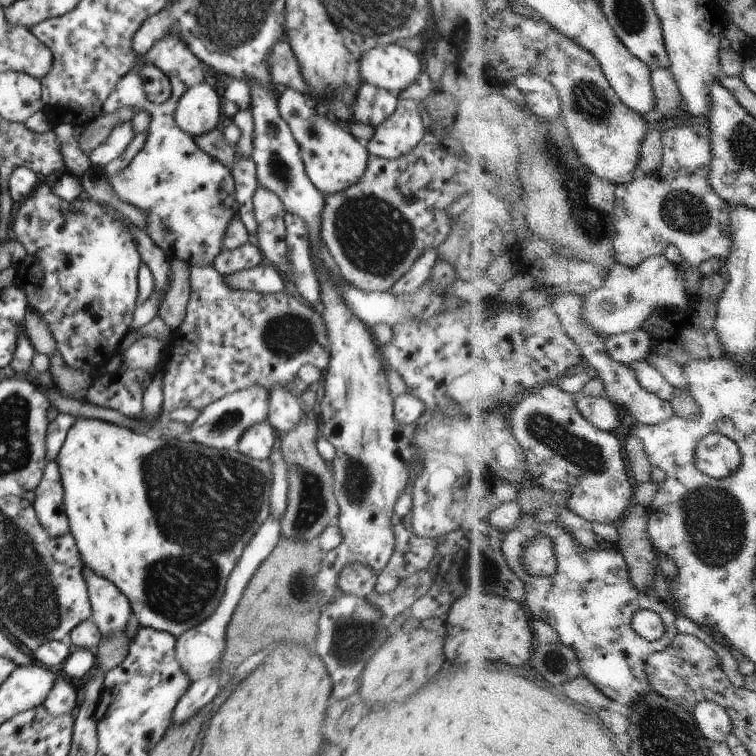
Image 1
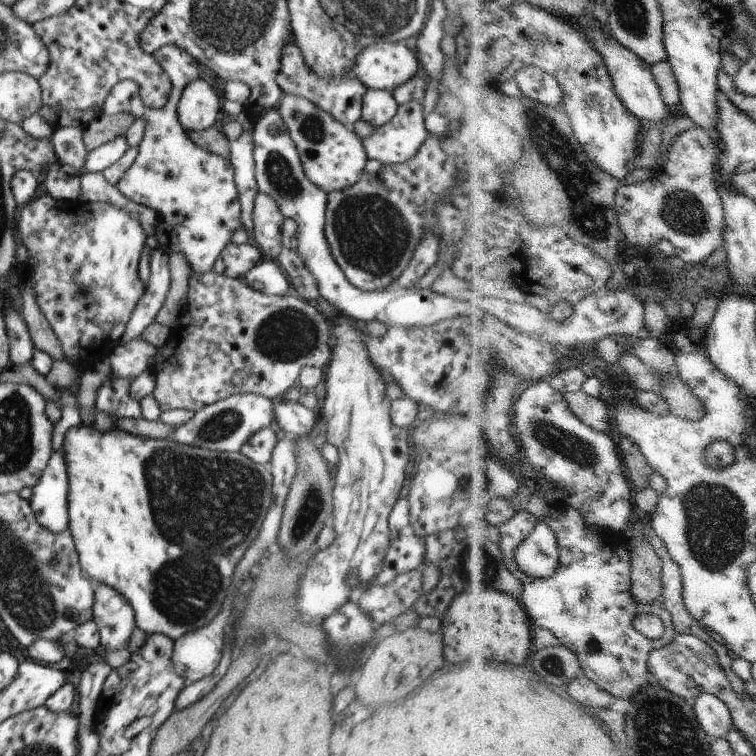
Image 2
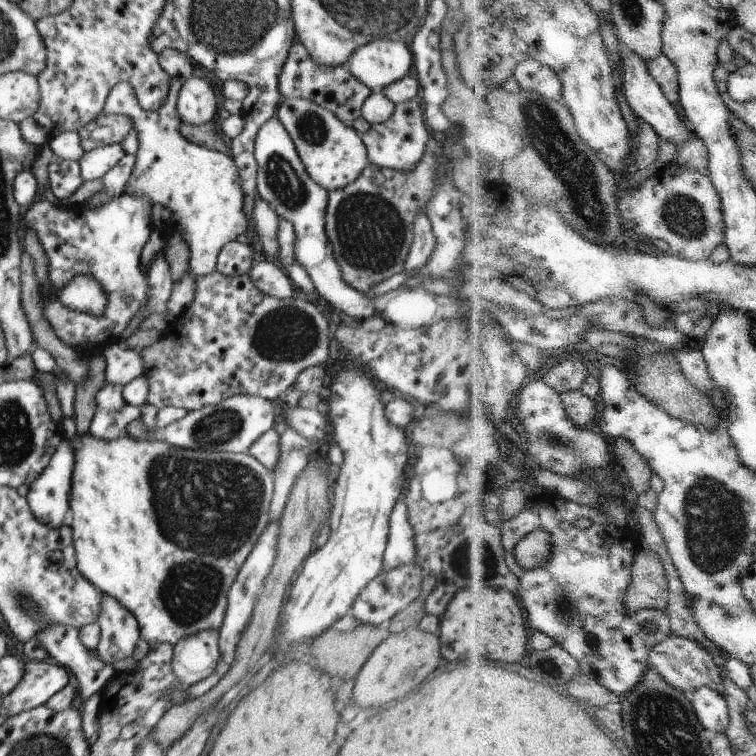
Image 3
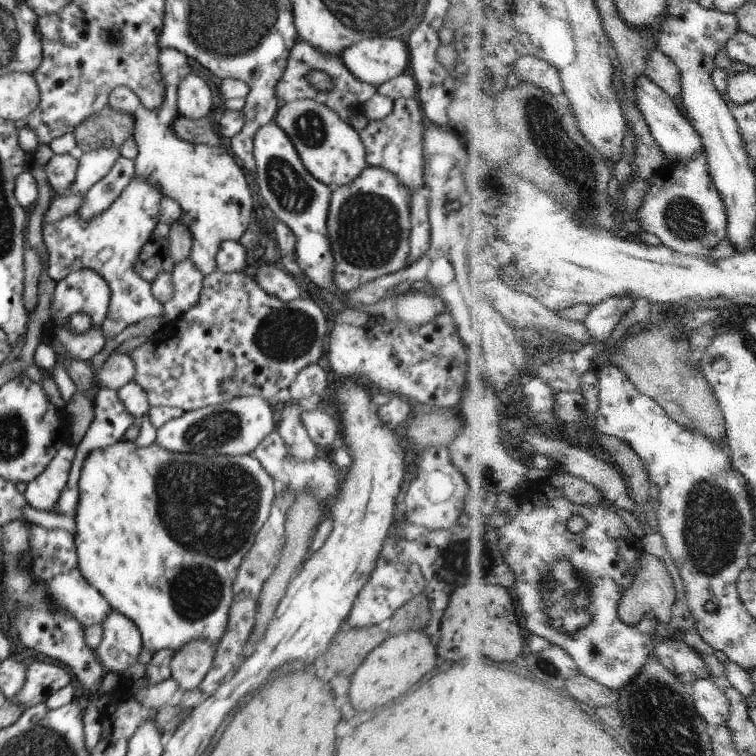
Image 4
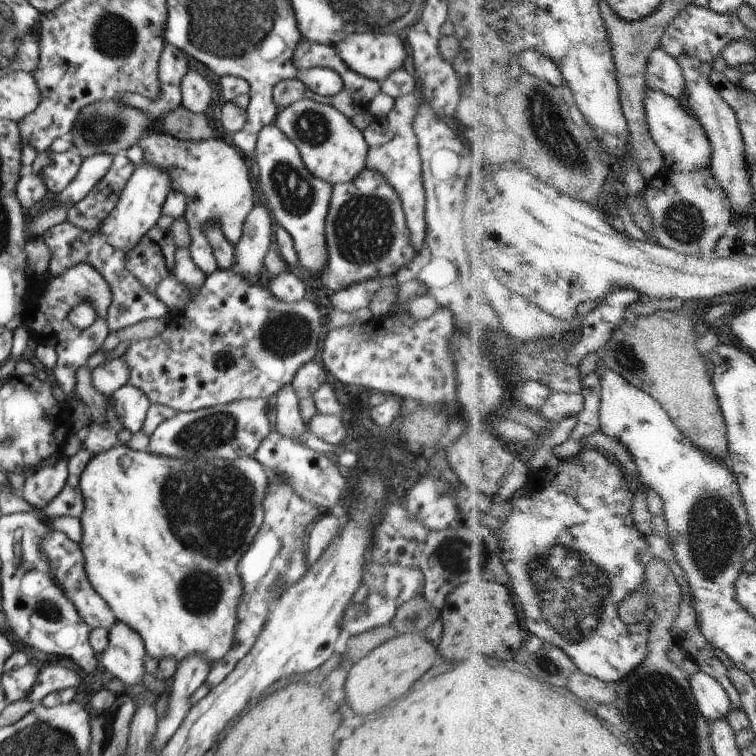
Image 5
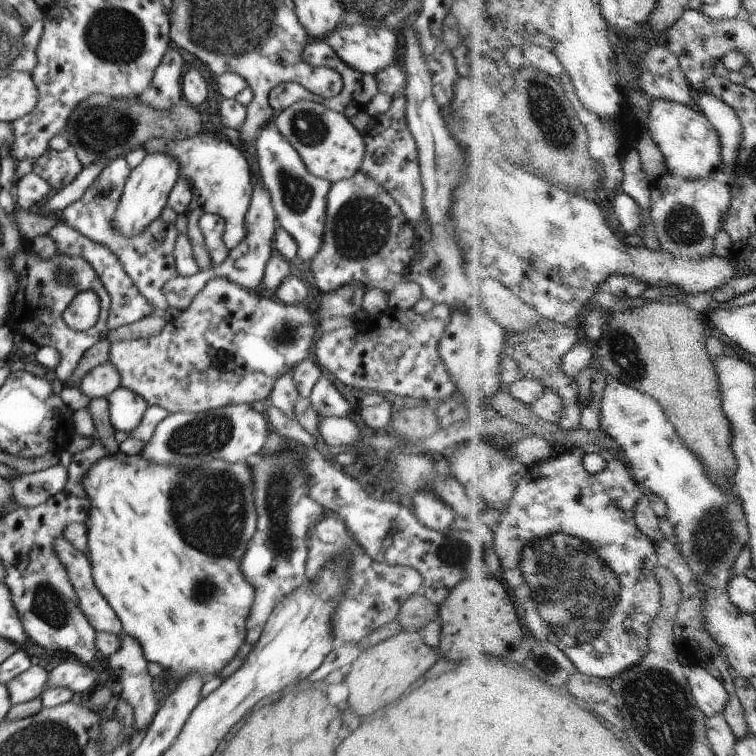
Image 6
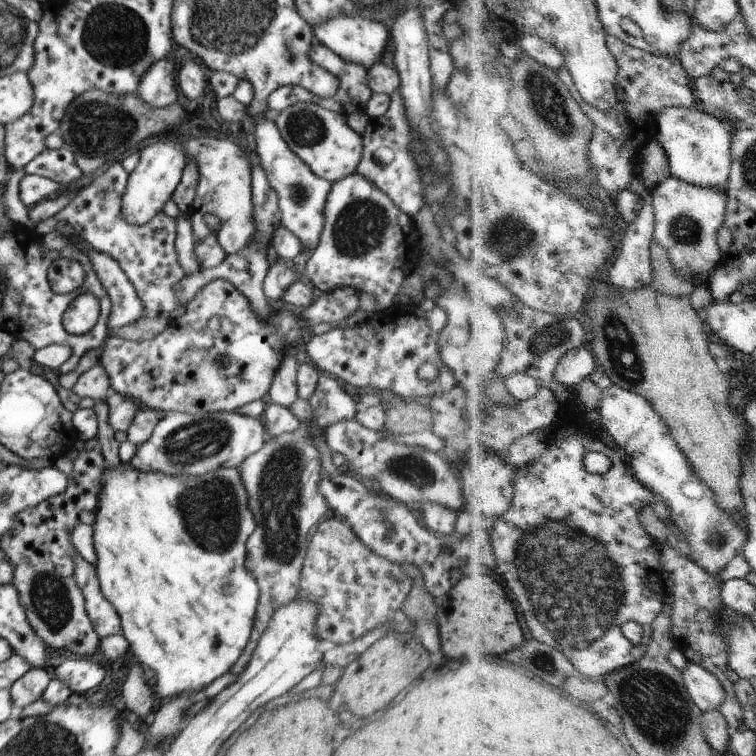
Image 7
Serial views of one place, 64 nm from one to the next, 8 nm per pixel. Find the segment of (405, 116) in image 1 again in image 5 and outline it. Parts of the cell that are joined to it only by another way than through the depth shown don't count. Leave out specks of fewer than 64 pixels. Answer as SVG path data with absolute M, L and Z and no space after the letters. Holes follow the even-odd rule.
M416 93L405 94L395 99L392 110L386 116L373 118L368 128L362 131L367 144L365 168L380 172L386 182L396 190L396 194L400 196L407 226L411 232L410 242L417 253L425 247L424 241L427 233L421 158L418 150L418 138L412 128L412 122L418 112L418 104L420 104L420 100Z

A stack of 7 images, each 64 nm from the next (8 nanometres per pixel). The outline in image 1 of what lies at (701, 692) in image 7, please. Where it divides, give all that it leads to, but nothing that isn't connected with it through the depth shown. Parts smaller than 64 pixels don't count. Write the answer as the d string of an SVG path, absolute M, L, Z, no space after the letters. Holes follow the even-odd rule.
M705 700L696 707L694 714L702 732L713 744L729 742L729 738L734 733L734 721L722 704Z

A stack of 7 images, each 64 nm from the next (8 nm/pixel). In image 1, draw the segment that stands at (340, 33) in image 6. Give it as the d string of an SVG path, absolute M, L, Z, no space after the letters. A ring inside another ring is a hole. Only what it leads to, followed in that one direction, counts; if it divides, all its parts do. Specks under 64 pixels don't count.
M385 41L382 46L377 46L364 54L360 66L360 76L364 83L374 84L397 95L406 90L407 86L414 84L422 71L423 63L419 55L392 41Z

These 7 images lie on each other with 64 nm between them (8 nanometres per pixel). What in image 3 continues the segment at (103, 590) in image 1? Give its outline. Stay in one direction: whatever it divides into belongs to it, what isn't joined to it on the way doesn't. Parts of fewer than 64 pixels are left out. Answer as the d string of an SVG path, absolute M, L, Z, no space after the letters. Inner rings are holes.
M102 593L100 606L100 642L94 651L98 659L106 664L114 664L127 656L132 656L140 640L137 620L112 596Z

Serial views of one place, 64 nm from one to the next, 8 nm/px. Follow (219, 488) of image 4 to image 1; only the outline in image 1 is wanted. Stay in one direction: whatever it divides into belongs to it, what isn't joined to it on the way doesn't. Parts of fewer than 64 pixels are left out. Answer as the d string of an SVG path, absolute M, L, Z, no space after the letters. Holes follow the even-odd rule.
M78 417L68 430L55 461L60 468L60 474L62 474L64 508L69 520L69 530L75 538L84 566L88 570L92 570L94 574L110 580L120 592L124 593L133 613L138 618L139 626L168 632L176 639L186 630L190 630L214 614L214 610L220 604L224 594L229 574L236 566L246 544L252 540L252 536L256 534L258 528L262 526L269 515L271 486L274 480L272 462L270 462L270 458L266 458L266 460L248 458L236 448L216 450L216 448L208 448L192 440L166 439L162 436L118 426L112 422Z

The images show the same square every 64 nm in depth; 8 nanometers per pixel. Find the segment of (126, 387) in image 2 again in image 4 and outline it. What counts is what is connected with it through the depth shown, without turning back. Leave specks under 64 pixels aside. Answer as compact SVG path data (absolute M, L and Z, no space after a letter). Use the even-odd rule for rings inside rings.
M112 388L100 389L95 396L95 415L93 421L90 423L86 434L84 434L80 446L76 447L76 458L74 458L74 462L72 462L66 488L64 488L64 492L60 494L60 500L56 502L56 512L65 513L76 511L76 508L78 508L78 480L86 456L88 456L92 450L96 450L96 448L108 448L108 446L118 442L118 440L124 437L124 432L126 432L127 428L130 428L130 424L134 424L134 418L130 416L130 410L124 408L122 400L118 398L118 392L112 390Z

